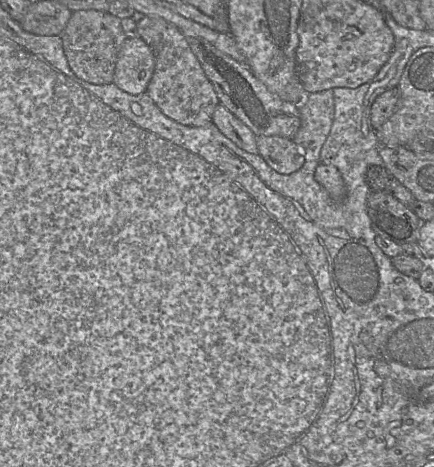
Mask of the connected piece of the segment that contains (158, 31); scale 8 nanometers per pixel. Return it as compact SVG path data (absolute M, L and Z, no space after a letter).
M144 16L137 24L138 37L152 49L155 70L146 93L161 112L187 126L200 127L212 122L219 99L183 33L173 24L157 16Z

